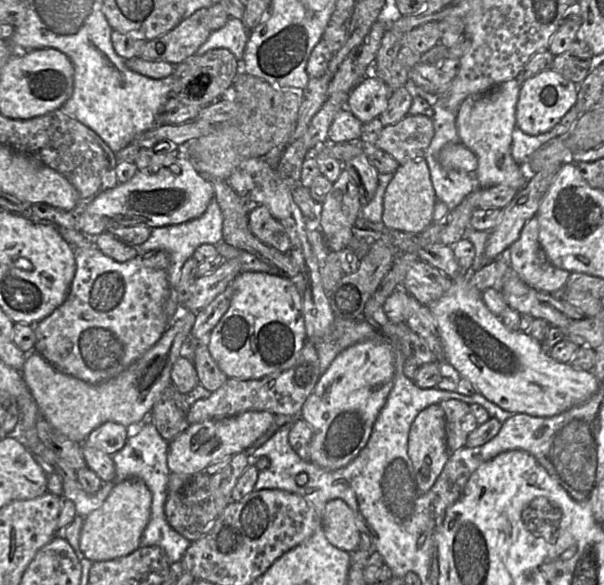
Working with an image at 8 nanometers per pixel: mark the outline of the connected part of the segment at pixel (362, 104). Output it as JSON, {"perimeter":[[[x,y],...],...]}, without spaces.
{"perimeter":[[[368,74],[350,92],[346,108],[363,124],[367,123],[386,109],[393,92],[383,81]]]}

